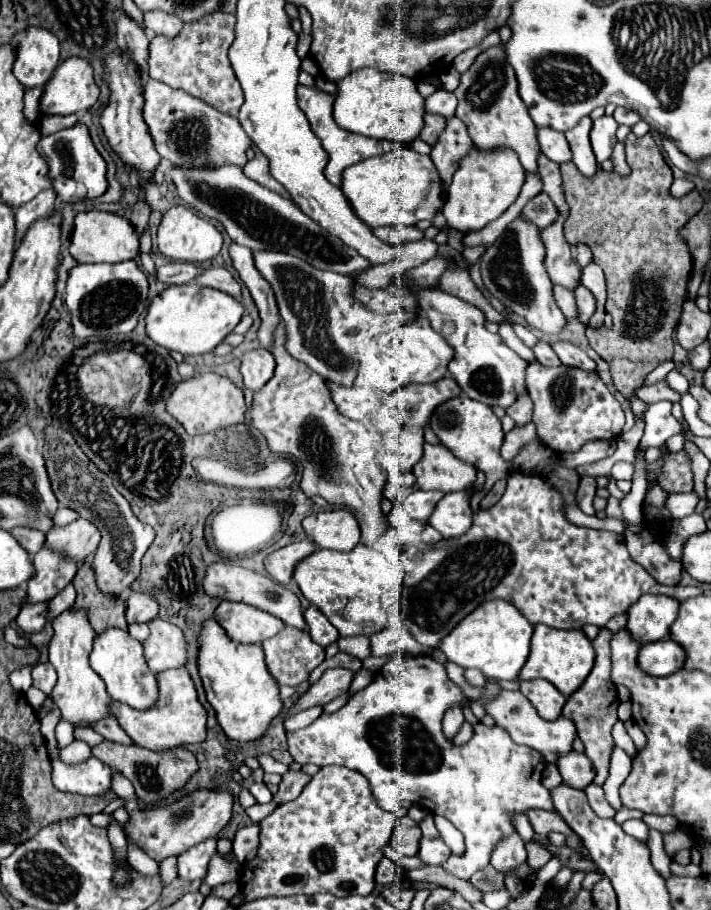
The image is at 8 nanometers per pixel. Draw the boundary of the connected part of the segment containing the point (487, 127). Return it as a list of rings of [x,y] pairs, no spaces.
[[[503,46],[489,48],[475,60],[475,64],[461,76],[461,86],[455,90],[455,96],[459,100],[455,116],[467,124],[473,144],[479,150],[511,148],[517,152],[527,174],[539,172],[537,158],[541,150],[537,144],[537,128],[517,92],[517,78],[513,68],[505,62]]]

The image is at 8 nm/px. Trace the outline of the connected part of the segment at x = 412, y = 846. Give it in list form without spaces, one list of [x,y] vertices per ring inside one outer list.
[[[407,814],[397,818],[395,830],[391,836],[391,846],[403,856],[415,856],[419,850],[419,840],[421,840],[419,824],[411,820]]]

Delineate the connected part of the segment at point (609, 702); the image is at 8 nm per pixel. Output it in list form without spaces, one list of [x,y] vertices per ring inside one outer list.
[[[601,628],[599,636],[593,640],[593,648],[595,648],[595,666],[591,670],[591,674],[587,676],[585,684],[573,692],[569,696],[569,702],[565,702],[563,706],[563,716],[571,718],[577,726],[577,736],[583,740],[585,744],[585,754],[591,758],[597,776],[595,776],[595,784],[603,784],[607,774],[609,774],[609,760],[611,760],[611,752],[615,748],[613,736],[611,736],[611,728],[617,722],[617,706],[619,706],[619,698],[617,698],[617,688],[615,684],[609,680],[609,672],[611,672],[611,648],[609,648],[609,640],[611,640],[613,632],[609,628]]]

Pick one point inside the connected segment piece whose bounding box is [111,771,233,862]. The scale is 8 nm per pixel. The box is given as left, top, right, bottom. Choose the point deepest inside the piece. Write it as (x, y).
(162, 831)

